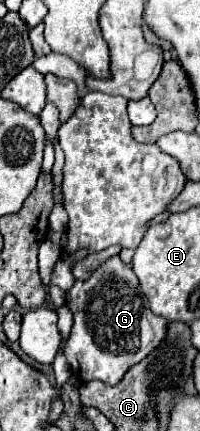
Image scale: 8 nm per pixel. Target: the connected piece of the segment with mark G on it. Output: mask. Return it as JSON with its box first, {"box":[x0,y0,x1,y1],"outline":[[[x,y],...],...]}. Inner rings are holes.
{"box":[63,256,167,382],"outline":[[[119,256],[107,258],[87,280],[77,280],[67,290],[65,306],[73,314],[73,330],[63,352],[79,382],[121,382],[125,372],[147,358],[167,336],[167,320],[149,310],[139,280]]]}

